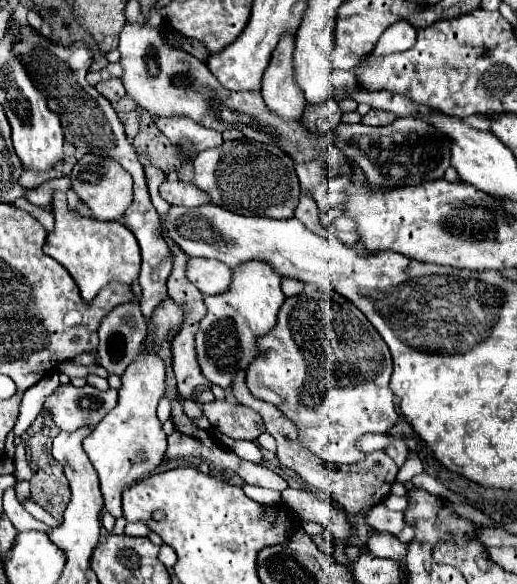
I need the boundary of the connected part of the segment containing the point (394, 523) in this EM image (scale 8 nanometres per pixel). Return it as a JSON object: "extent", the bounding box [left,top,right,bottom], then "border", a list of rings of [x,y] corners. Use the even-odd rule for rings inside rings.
{"extent":[366,505,404,537],"border":[[[374,505],[374,509],[370,509],[370,513],[366,515],[366,521],[376,529],[376,531],[388,531],[394,537],[398,537],[398,533],[404,527],[404,513],[396,513],[386,509],[384,505]]]}

